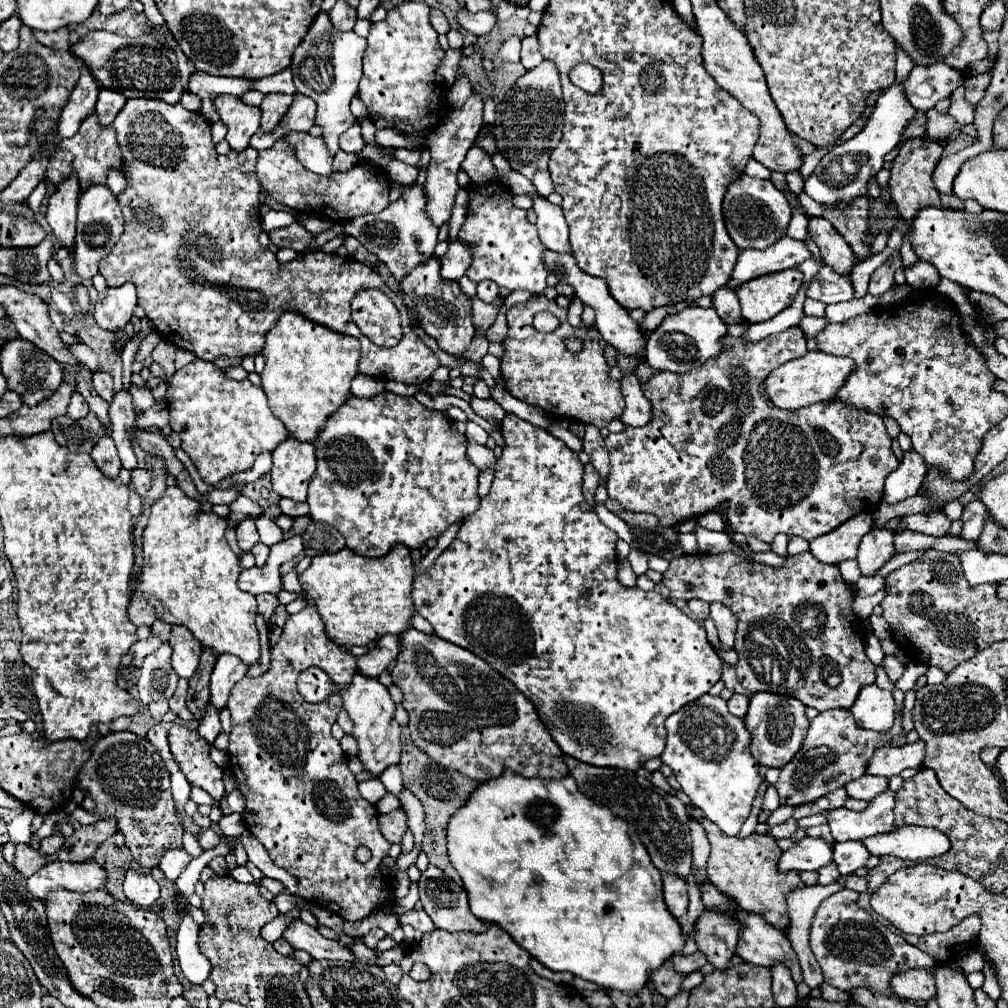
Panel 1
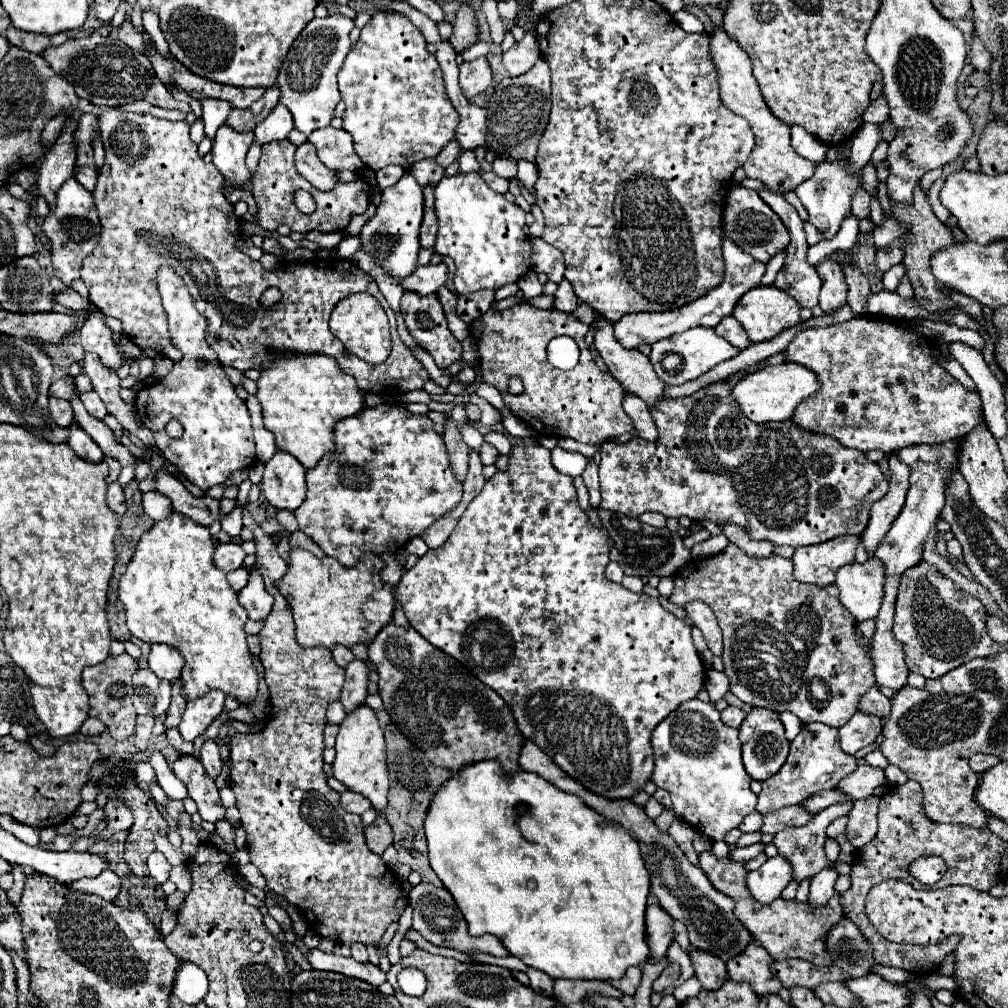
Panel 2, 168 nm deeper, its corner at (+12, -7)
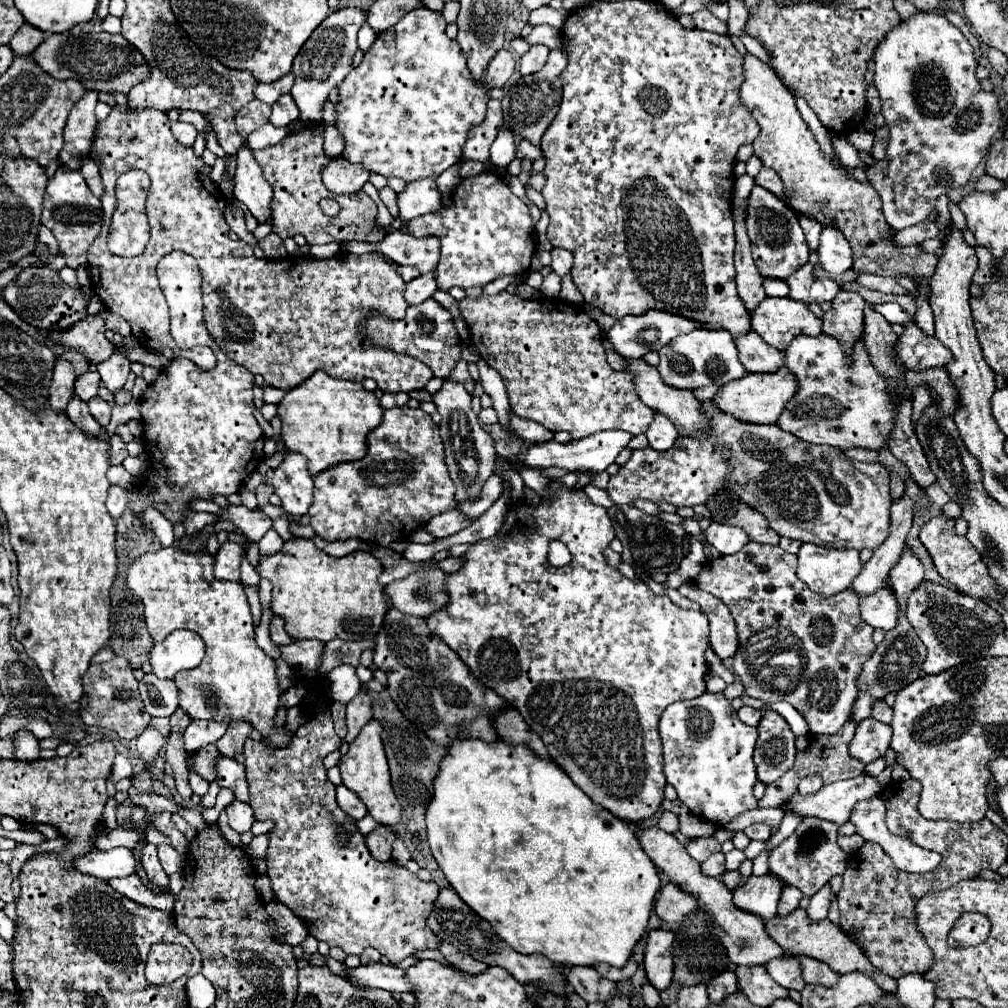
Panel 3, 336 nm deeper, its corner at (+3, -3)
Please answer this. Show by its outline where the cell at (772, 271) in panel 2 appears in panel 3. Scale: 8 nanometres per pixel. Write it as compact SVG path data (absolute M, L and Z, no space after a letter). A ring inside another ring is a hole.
M764 278L764 290L768 296L788 296L788 284L780 278Z

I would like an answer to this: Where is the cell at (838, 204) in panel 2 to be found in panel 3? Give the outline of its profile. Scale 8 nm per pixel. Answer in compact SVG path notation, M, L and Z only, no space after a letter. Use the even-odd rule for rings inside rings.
M824 224L820 236L820 264L830 274L842 274L852 268L852 250L848 240L832 224Z

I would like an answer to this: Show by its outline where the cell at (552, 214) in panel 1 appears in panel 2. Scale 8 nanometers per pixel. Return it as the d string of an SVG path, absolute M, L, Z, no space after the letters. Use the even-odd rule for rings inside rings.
M531 238L531 262L533 262L533 270L547 274L551 282L559 284L563 280L563 272L565 272L563 254L551 244L545 244L545 240Z

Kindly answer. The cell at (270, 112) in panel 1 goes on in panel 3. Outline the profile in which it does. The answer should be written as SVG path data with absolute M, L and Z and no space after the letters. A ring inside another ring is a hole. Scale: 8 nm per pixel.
M286 74L286 76L282 76L280 80L276 80L276 82L272 82L272 84L258 84L256 90L254 90L254 94L256 94L256 98L258 98L260 102L272 106L282 94L290 92L292 84L294 84L294 76L292 76L292 74Z

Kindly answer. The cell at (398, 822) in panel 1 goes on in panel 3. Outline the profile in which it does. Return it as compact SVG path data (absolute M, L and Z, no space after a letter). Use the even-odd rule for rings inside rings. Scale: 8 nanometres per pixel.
M376 826L368 836L366 836L366 846L370 854L376 860L390 860L392 858L392 842L396 840L396 832L388 826Z

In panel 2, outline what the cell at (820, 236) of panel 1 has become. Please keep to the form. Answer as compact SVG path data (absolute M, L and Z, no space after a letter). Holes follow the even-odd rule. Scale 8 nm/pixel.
M825 260L817 264L823 288L819 294L819 306L825 314L833 314L847 304L847 282L839 264Z

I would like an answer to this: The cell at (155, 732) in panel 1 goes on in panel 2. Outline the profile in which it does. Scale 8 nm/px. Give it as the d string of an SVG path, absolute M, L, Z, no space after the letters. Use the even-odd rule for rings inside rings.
M153 752L151 754L151 760L149 764L153 766L155 774L157 774L157 780L161 784L161 788L165 790L165 794L169 794L171 798L177 798L177 800L183 800L187 796L187 788L185 784L173 774L173 770L169 768L167 760L159 754L159 752Z

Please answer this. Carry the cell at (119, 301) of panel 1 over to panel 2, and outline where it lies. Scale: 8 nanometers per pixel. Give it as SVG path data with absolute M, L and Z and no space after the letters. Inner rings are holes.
M93 308L93 314L89 320L85 320L83 328L79 330L81 346L87 352L95 352L101 358L101 364L113 372L117 372L125 362L131 362L131 354L117 350L111 330L103 322L103 312L97 312Z

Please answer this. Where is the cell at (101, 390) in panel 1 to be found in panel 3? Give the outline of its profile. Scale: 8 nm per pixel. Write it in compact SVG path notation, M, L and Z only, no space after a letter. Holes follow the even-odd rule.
M96 396L94 400L90 400L88 406L90 406L92 416L98 420L98 424L100 424L102 428L106 428L108 422L110 422L110 416L112 416L112 406L110 406L106 400L102 400L100 396Z

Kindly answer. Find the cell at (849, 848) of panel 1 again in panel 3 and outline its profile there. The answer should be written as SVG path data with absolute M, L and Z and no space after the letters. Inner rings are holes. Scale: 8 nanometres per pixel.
M826 884L826 888L820 888L812 900L810 900L810 906L808 906L808 918L810 920L824 920L826 914L828 914L828 908L830 908L830 902L836 898L836 894L830 890L830 884Z

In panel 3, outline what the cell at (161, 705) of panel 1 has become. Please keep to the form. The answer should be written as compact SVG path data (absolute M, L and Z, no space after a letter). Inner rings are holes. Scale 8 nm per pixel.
M150 724L150 726L136 738L136 742L138 742L138 752L140 752L142 760L152 764L152 762L158 758L162 746L166 744L166 738L164 738L162 734L158 734L158 730Z

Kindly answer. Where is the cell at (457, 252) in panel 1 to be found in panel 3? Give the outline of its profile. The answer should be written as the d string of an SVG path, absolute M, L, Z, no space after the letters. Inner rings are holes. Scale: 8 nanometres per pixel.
M434 270L434 272L422 274L422 276L414 278L414 280L410 280L406 284L404 298L406 298L408 304L420 304L422 300L430 298L436 290L438 290L438 282L436 282L436 270Z

